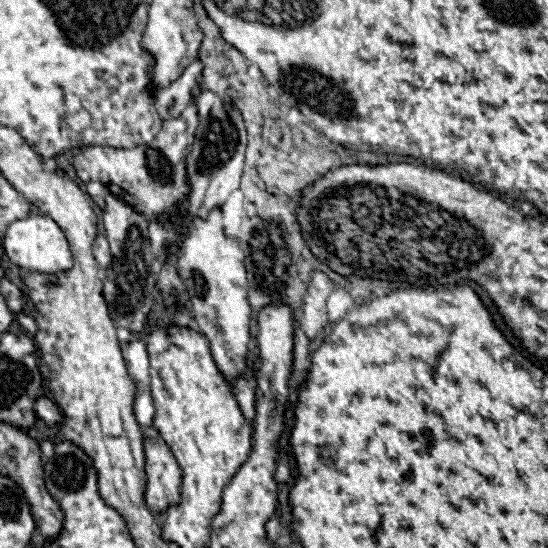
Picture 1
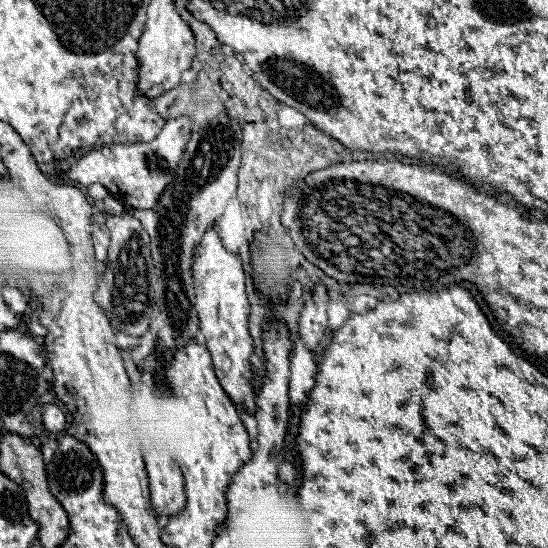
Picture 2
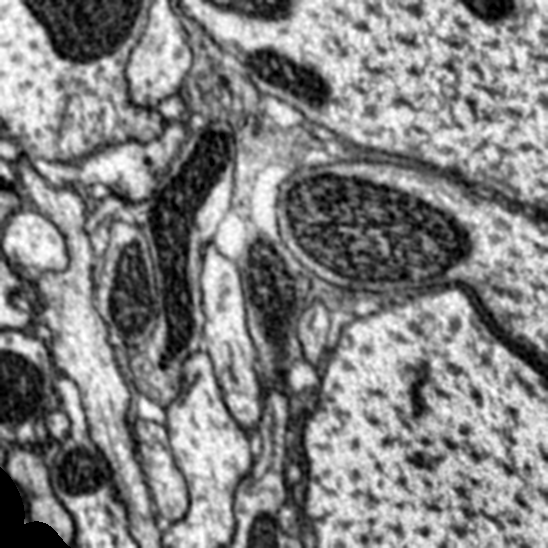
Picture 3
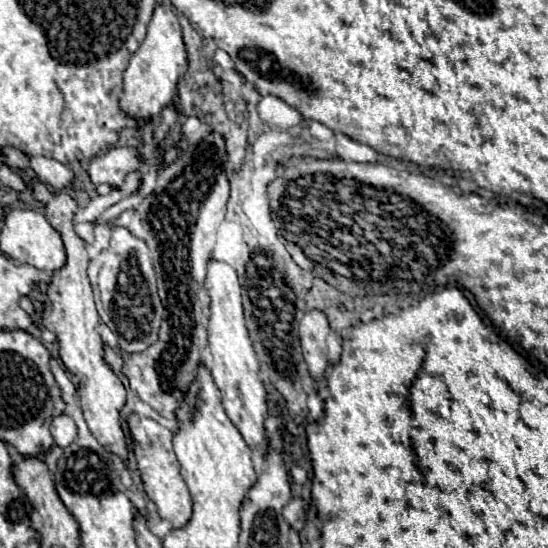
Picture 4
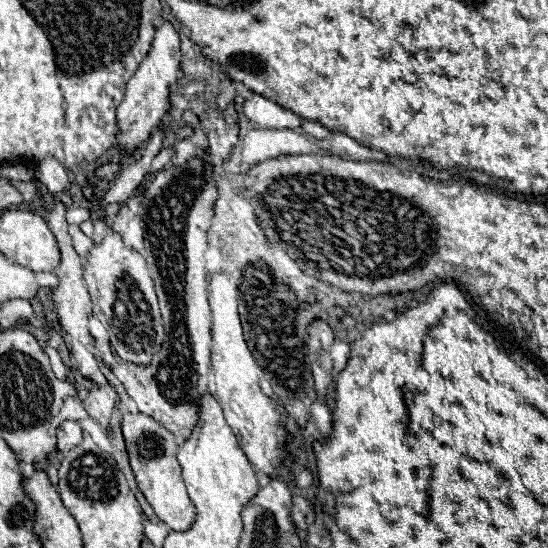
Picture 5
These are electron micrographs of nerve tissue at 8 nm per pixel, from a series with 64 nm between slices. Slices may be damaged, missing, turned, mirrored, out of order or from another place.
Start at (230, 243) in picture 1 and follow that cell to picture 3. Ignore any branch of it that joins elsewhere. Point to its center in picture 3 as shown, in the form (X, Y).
(231, 350)

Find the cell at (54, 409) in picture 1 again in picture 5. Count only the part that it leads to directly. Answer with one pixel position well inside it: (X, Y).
(71, 437)

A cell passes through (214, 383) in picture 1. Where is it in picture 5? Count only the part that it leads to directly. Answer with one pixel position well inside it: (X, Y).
(220, 482)

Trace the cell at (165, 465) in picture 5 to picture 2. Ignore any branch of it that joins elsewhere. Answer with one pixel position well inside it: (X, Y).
(168, 498)

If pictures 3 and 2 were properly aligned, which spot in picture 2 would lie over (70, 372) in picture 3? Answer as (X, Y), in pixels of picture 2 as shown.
(70, 372)

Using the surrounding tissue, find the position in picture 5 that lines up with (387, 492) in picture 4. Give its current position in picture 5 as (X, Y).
(389, 498)

